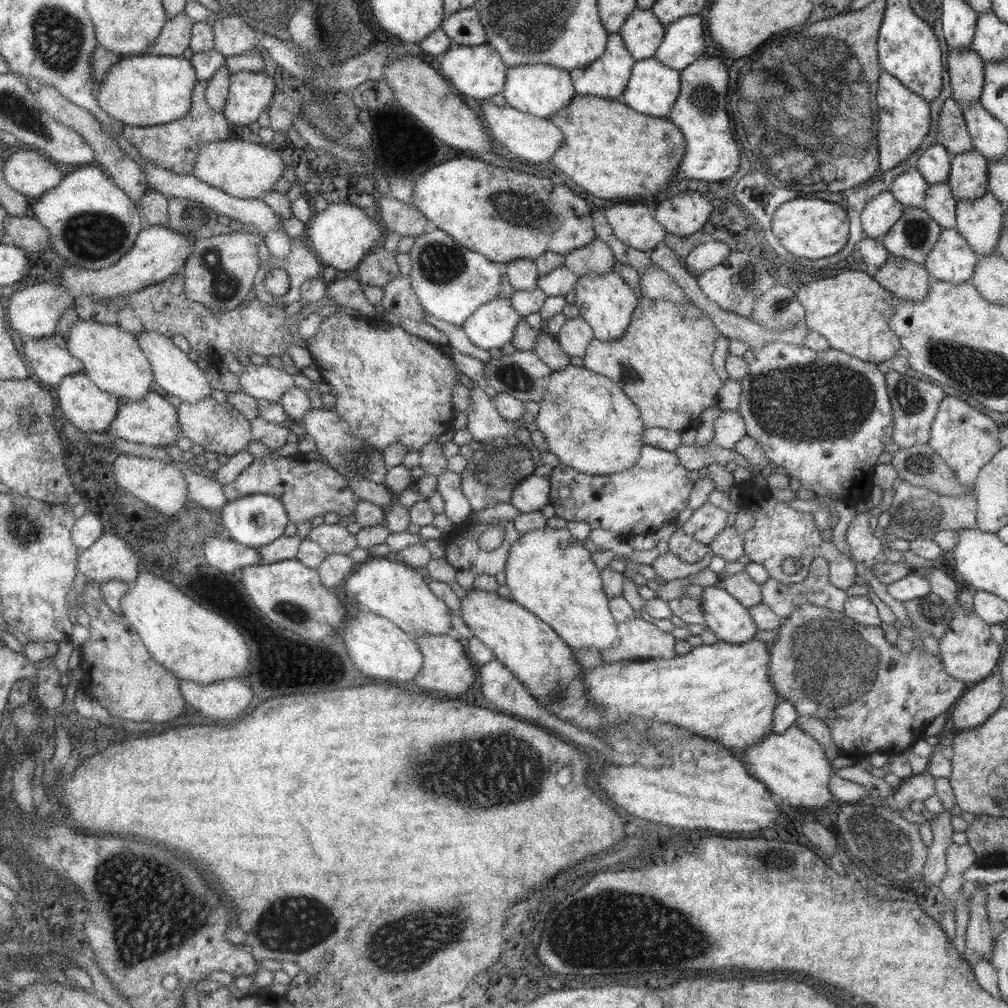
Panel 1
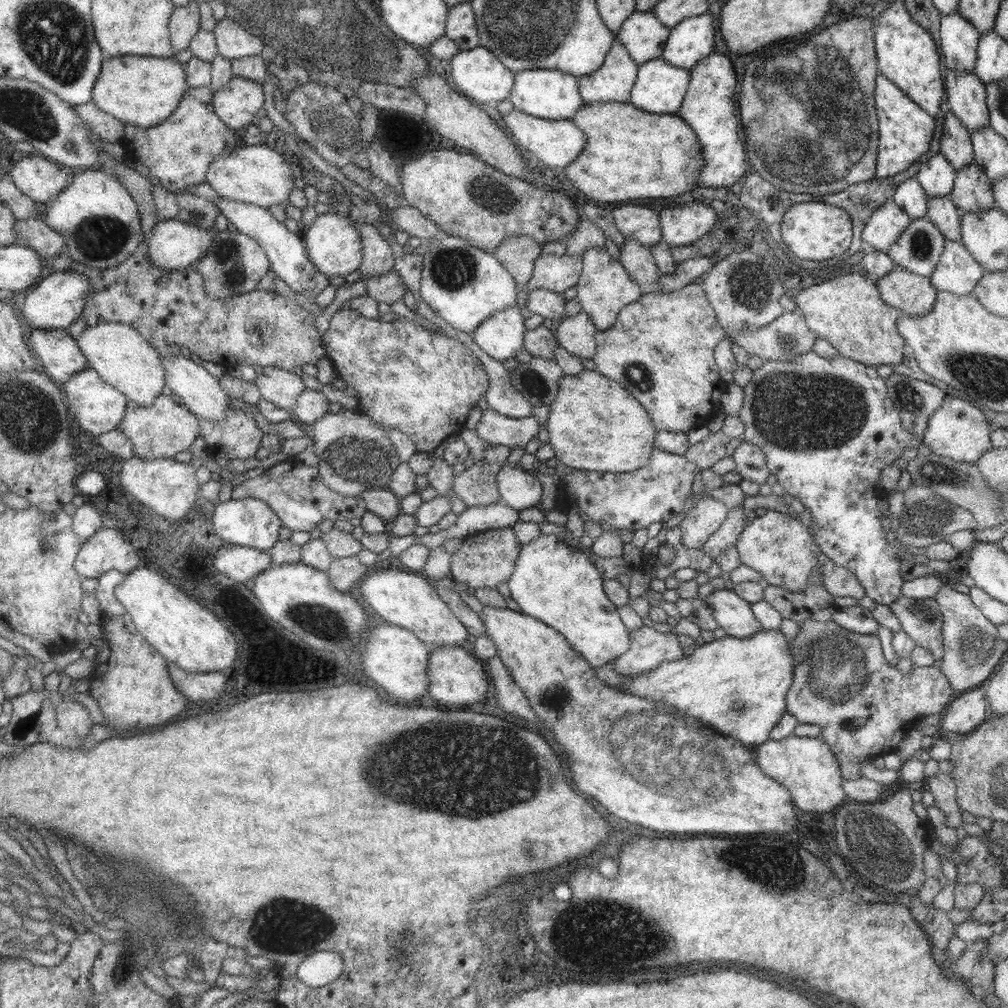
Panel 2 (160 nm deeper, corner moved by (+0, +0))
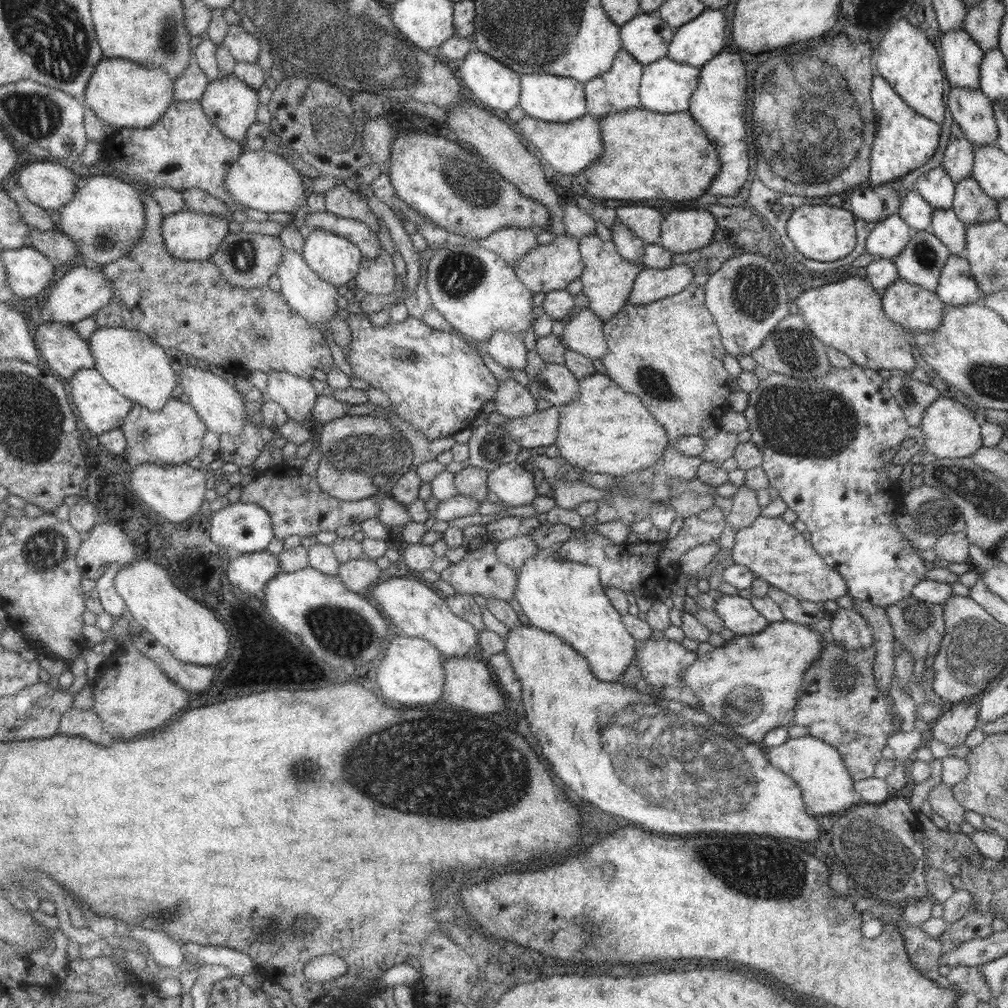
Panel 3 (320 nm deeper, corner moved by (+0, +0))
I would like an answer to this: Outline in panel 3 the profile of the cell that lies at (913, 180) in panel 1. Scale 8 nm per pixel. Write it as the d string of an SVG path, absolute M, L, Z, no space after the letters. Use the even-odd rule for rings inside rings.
M915 189L901 198L899 211L896 213L913 232L926 231L930 227L933 209L925 202Z

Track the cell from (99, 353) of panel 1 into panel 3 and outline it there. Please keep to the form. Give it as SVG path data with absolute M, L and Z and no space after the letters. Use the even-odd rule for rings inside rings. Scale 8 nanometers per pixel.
M98 327L88 338L89 352L95 362L94 369L119 394L130 398L152 411L161 410L169 397L177 394L176 373L158 346L140 330L129 330L123 327Z

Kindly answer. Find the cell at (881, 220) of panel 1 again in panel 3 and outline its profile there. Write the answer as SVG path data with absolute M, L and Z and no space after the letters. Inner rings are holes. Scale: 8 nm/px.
M897 214L880 218L871 225L865 251L872 258L893 260L912 236L913 231Z

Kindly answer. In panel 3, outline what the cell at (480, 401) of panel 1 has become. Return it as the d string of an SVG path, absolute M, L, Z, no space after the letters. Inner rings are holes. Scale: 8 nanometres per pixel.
M551 405L542 411L533 411L523 418L511 418L501 425L523 448L533 451L538 446L554 444L557 436L559 409Z

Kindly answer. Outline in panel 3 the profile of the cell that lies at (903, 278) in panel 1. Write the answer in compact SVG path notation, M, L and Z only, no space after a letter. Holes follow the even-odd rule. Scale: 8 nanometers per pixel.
M898 279L883 291L880 301L889 322L899 325L906 332L930 332L941 326L944 304L934 292L921 289L921 286Z

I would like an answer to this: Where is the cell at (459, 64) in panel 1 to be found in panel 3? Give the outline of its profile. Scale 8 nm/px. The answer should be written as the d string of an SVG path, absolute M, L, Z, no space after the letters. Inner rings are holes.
M470 50L459 63L460 79L468 96L472 100L479 100L489 108L507 112L518 105L520 93L520 74L503 66L497 59L483 54L478 50Z

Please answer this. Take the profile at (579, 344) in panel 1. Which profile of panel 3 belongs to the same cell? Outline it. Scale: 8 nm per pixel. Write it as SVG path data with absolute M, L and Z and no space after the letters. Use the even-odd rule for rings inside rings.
M587 307L578 309L564 320L560 340L566 349L576 354L581 354L591 361L600 360L607 351L602 323Z

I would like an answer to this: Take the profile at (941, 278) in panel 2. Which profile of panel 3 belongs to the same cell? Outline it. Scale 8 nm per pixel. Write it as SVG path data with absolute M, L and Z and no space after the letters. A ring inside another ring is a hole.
M949 254L939 274L934 294L944 305L951 306L978 302L983 296L963 254Z

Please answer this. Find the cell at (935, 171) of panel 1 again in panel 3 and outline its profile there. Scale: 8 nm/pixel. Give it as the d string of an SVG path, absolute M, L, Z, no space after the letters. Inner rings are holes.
M941 166L928 170L920 176L914 189L917 194L929 203L931 209L947 209L952 207L955 183L951 182Z

